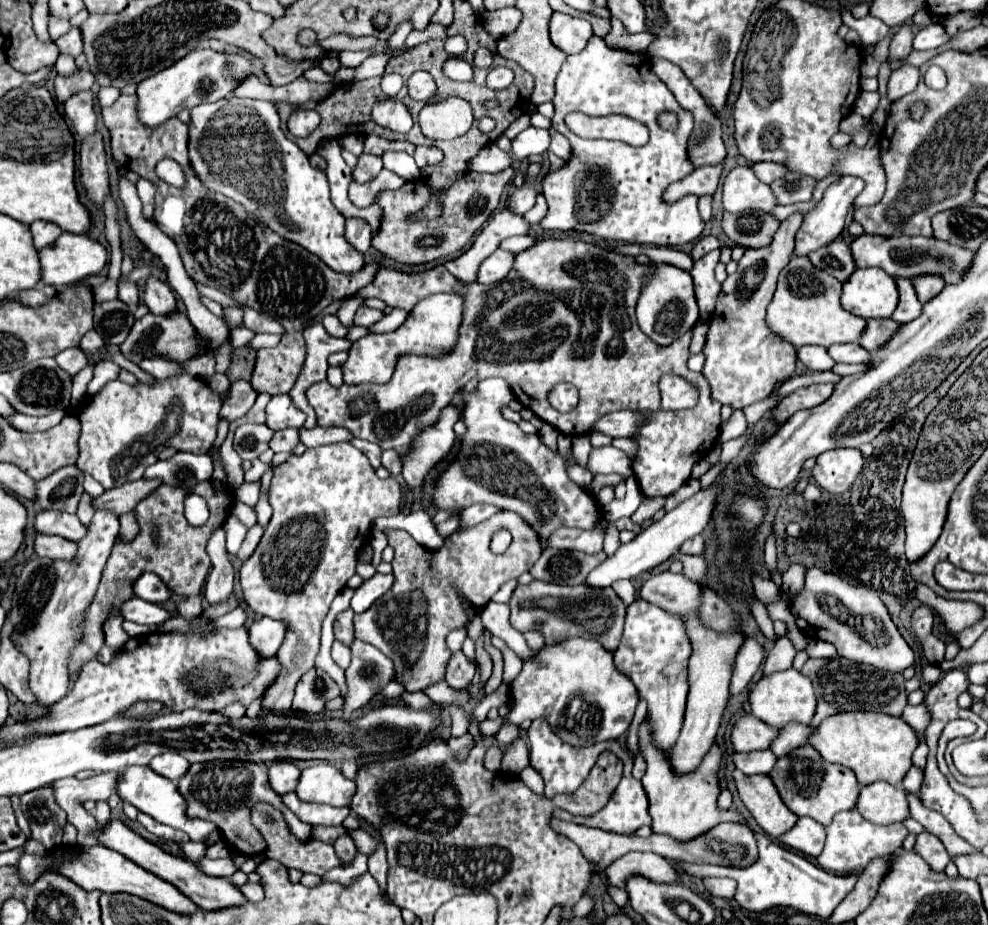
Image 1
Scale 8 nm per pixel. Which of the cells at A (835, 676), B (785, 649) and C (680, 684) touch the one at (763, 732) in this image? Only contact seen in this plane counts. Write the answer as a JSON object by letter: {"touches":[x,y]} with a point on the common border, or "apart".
{"A":"apart","B":"apart","C":"apart"}

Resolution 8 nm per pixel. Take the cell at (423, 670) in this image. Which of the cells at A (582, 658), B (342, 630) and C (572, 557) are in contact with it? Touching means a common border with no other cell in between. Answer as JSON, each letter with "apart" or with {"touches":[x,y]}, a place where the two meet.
{"A":{"touches":[485,604]},"B":{"touches":[353,626]},"C":{"touches":[536,560]}}

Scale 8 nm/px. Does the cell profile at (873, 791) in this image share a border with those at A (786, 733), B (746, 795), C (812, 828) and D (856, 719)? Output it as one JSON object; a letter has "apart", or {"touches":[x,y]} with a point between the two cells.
{"A":"apart","B":"apart","C":"apart","D":{"touches":[880,780]}}

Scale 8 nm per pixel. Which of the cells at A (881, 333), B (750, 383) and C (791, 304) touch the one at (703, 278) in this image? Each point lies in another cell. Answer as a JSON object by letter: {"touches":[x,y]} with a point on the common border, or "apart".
{"A":"apart","B":{"touches":[715,303]},"C":"apart"}

